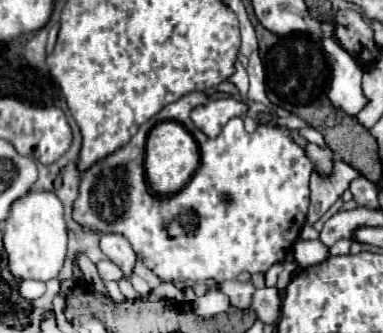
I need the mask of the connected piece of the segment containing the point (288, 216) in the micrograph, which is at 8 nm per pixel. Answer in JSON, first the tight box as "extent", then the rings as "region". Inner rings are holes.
{"extent":[72,92,312,282],"region":[[[192,92],[182,96],[178,102],[168,104],[148,122],[144,122],[128,144],[112,152],[110,156],[94,162],[80,178],[78,198],[72,204],[72,218],[84,232],[118,232],[126,236],[138,260],[150,268],[162,282],[194,280],[194,282],[226,282],[234,280],[240,272],[266,272],[274,262],[282,260],[290,246],[300,236],[300,230],[306,222],[308,210],[308,180],[312,174],[312,162],[306,158],[304,150],[296,146],[288,134],[288,128],[258,126],[256,132],[248,134],[242,126],[242,118],[232,118],[220,136],[214,140],[198,132],[190,120],[190,110],[206,102],[206,94]],[[162,120],[176,120],[196,138],[202,164],[190,178],[190,182],[170,194],[160,196],[152,194],[144,174],[144,138],[150,128]]]}

